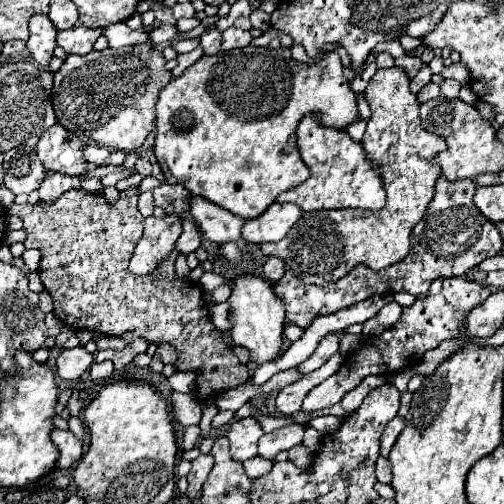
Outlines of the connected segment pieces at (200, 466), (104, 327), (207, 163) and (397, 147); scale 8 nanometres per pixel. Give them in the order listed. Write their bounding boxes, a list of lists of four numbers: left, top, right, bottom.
[[187,455,213,499],[7,187,249,401],[155,45,359,219],[263,67,445,285]]

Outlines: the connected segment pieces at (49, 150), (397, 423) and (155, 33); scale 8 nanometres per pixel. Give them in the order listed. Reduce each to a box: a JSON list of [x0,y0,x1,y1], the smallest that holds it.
[[35,123,87,175],[381,417,403,457],[149,23,179,43]]

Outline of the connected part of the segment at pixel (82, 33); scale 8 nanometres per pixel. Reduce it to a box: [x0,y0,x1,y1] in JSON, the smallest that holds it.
[57,25,105,55]

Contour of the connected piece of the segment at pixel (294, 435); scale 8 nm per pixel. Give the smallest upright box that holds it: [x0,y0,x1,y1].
[259,423,305,461]

